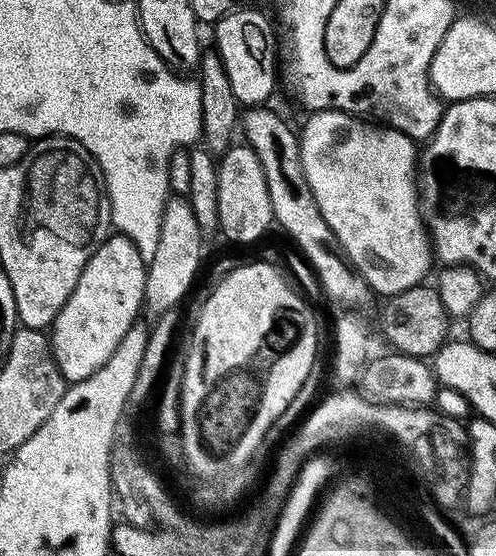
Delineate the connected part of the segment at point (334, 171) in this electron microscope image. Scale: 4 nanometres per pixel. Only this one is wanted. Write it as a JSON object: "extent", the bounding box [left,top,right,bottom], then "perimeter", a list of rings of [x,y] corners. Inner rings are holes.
{"extent":[298,109,433,295],"perimeter":[[[321,109],[310,114],[311,118],[308,119],[307,122],[303,125],[303,133],[302,131],[298,134],[299,140],[299,157],[300,157],[300,166],[303,168],[304,178],[307,181],[309,187],[312,189],[312,193],[315,196],[317,207],[319,208],[319,212],[325,219],[325,223],[328,224],[328,227],[332,229],[333,235],[336,237],[338,241],[338,248],[340,250],[344,249],[346,260],[350,262],[352,266],[357,270],[358,276],[362,277],[367,284],[370,286],[372,290],[377,294],[385,293],[384,295],[394,295],[401,292],[404,292],[407,289],[411,289],[415,286],[418,286],[423,276],[426,275],[427,272],[431,269],[431,261],[433,262],[433,250],[431,247],[431,238],[428,234],[427,227],[423,223],[423,215],[419,207],[419,198],[417,196],[417,145],[416,142],[412,141],[410,137],[406,137],[404,133],[401,131],[397,131],[396,129],[392,129],[382,123],[372,123],[370,120],[364,119],[362,116],[353,114],[353,113],[342,113],[339,109]]]}

